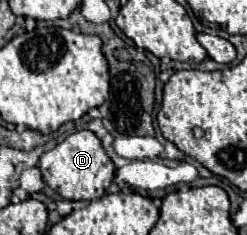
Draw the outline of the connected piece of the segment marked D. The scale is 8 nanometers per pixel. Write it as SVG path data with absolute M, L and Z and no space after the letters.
M76 131L54 149L46 151L38 161L38 169L44 183L68 201L94 201L102 197L106 193L106 187L114 181L116 173L114 163L104 153L100 139L92 131Z

